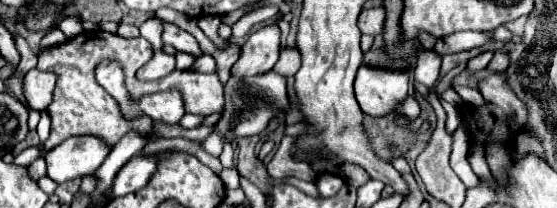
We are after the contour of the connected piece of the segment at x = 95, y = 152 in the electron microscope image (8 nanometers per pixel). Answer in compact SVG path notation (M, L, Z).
M72 136L46 152L48 176L62 184L86 174L94 174L106 160L110 144L104 144L98 136Z

